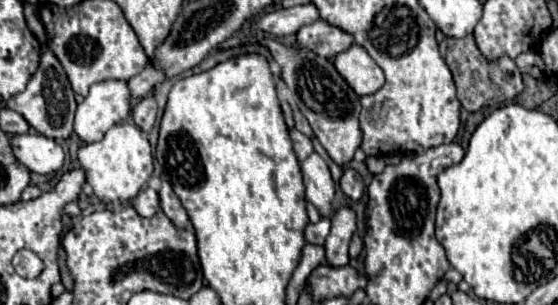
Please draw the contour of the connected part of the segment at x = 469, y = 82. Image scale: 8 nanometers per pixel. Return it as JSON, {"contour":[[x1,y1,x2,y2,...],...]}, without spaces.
{"contour":[[466,35,462,39,446,37,440,45,442,45,442,57,446,65,450,67,454,83,456,83,458,101,462,103,466,111,478,111,482,107,500,105,504,101,512,101,516,95,522,93,524,83,516,63,508,57,502,57,498,61,486,61,486,57,476,47,474,35]]}

